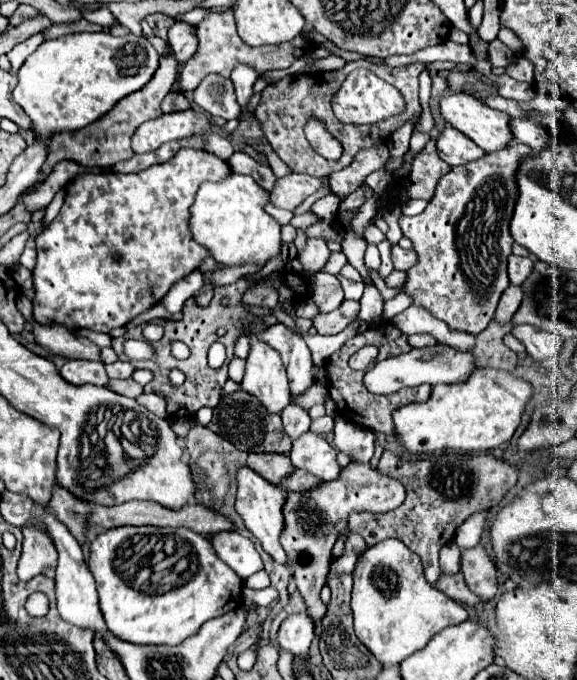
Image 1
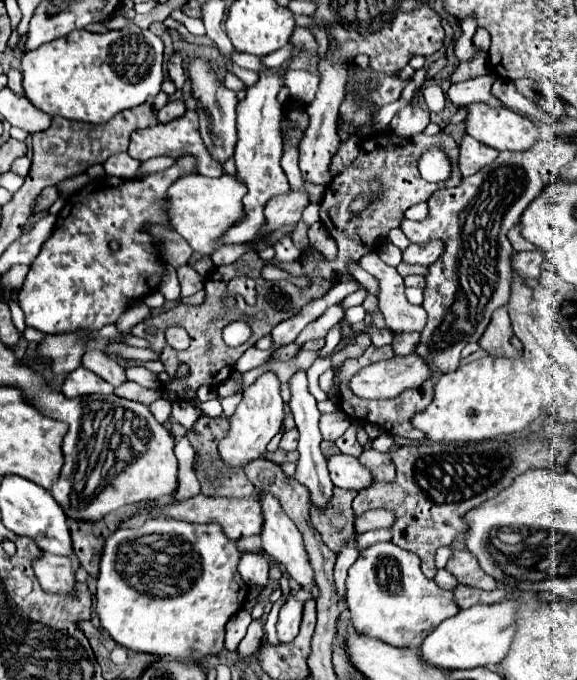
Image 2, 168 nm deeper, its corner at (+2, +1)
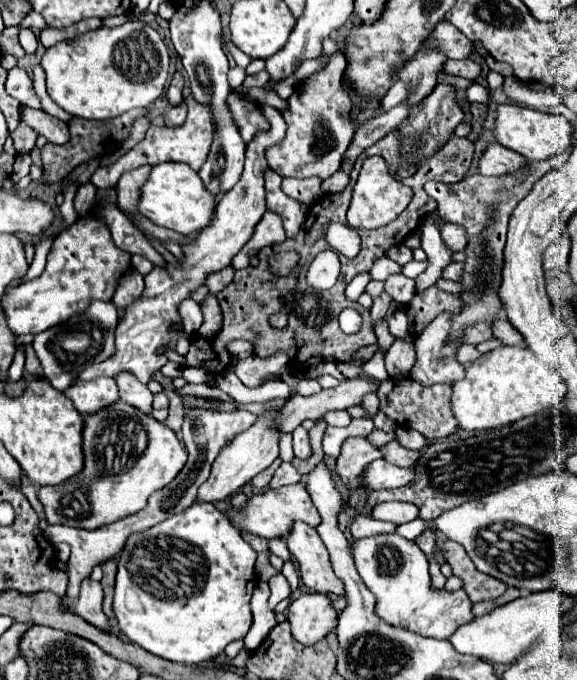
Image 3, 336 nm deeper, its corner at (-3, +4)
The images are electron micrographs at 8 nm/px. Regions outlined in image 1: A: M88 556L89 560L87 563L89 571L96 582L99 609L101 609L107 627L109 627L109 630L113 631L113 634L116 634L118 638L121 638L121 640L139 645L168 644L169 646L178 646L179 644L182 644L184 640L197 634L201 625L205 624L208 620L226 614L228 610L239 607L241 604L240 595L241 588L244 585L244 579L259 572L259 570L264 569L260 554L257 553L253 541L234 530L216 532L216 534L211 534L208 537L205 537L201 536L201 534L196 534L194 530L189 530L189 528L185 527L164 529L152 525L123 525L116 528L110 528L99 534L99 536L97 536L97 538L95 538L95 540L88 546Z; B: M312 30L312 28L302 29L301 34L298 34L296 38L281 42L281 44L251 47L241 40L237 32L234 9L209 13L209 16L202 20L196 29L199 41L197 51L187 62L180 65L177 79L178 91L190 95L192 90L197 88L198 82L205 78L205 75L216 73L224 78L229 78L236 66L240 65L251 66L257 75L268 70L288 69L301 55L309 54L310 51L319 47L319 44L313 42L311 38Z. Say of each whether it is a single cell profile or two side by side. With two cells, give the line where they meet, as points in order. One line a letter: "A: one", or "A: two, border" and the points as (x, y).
A: two, border (208, 537), (207, 539), (216, 555), (243, 579)
B: one

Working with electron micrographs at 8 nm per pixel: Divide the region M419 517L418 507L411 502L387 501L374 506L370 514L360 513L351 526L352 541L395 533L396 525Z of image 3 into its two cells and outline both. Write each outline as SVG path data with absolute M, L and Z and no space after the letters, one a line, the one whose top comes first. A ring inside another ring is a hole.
M387 501L374 506L368 515L379 521L400 525L419 517L419 510L411 502Z
M360 513L351 526L352 541L376 536L377 534L395 533L397 524L376 520L366 513Z

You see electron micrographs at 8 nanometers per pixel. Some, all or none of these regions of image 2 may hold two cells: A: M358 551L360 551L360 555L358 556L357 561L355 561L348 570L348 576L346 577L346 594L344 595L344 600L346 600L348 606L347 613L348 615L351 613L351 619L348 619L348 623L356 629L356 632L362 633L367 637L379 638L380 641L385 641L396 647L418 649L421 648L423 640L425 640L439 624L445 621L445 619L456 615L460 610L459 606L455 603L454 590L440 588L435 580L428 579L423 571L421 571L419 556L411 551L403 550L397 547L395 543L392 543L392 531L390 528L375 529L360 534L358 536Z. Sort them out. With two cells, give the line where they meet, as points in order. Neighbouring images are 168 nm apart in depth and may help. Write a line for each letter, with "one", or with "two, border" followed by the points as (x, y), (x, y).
A: two, border (391, 542), (374, 542), (360, 551)

